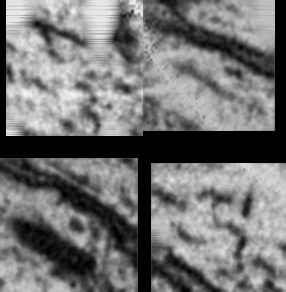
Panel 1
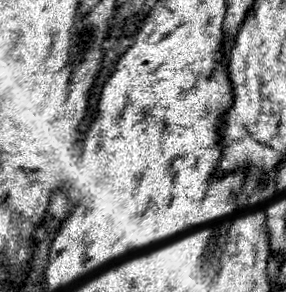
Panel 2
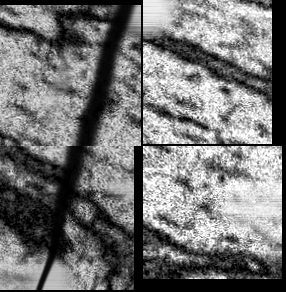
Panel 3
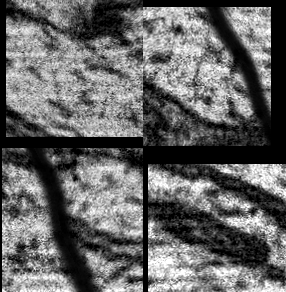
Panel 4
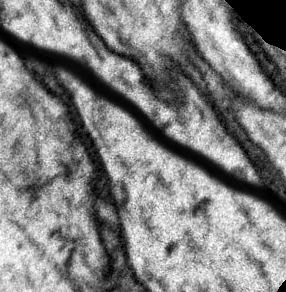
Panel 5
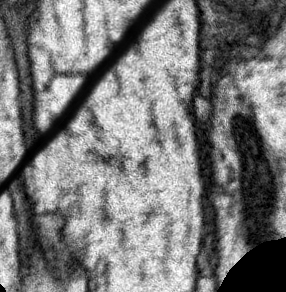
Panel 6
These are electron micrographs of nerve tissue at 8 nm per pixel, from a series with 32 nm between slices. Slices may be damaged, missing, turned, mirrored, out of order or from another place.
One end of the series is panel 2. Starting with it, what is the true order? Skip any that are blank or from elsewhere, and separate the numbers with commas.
2, 5, 1, 4, 6, 3

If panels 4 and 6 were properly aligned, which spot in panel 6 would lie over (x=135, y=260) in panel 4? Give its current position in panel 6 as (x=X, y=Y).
(x=26, y=42)

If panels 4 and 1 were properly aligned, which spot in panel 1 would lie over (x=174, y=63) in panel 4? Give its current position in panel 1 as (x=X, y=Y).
(x=188, y=238)

